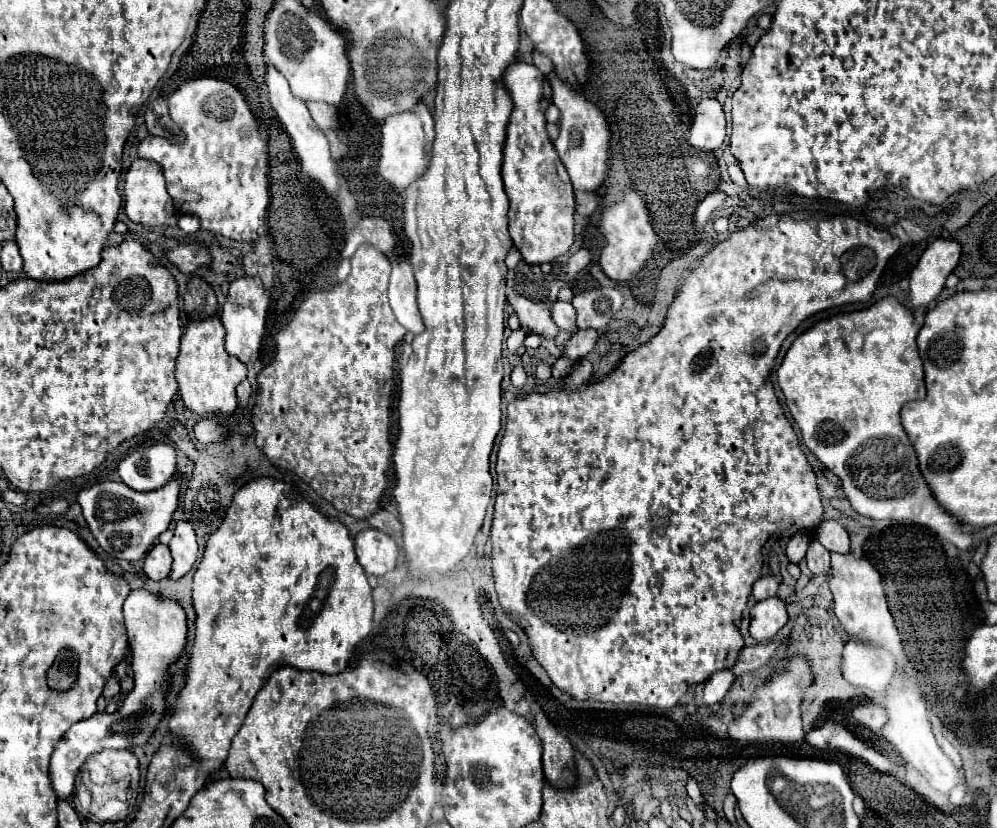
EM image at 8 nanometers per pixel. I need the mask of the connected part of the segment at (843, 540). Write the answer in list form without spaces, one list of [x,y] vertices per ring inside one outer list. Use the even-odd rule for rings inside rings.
[[[826,520],[818,526],[816,540],[830,552],[840,552],[840,554],[850,552],[850,534],[834,520]]]

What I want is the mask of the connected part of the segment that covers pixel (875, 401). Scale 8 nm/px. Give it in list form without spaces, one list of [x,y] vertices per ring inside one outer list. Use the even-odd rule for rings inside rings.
[[[892,296],[882,298],[864,310],[834,314],[826,320],[818,320],[792,342],[776,372],[778,384],[786,396],[792,418],[802,432],[804,444],[828,470],[840,476],[842,488],[858,514],[874,520],[914,522],[938,532],[960,550],[968,550],[972,546],[972,536],[964,532],[962,526],[958,526],[958,522],[954,522],[950,514],[938,506],[938,502],[934,502],[934,496],[920,476],[916,452],[900,424],[902,404],[926,396],[922,360],[918,358],[916,348],[918,330],[920,328],[914,324],[912,312]]]

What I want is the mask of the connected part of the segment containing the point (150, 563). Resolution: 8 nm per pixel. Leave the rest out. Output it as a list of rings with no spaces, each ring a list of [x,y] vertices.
[[[154,544],[144,558],[146,576],[152,580],[162,580],[170,574],[170,568],[172,568],[170,548],[166,544]]]

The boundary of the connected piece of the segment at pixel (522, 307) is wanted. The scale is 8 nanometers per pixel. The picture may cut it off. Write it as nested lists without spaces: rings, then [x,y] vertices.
[[[520,262],[514,270],[508,272],[508,280],[506,280],[506,298],[510,302],[510,306],[514,308],[514,312],[520,318],[520,326],[526,334],[542,334],[546,338],[556,338],[558,336],[558,326],[552,320],[552,304],[556,302],[556,294],[562,288],[562,282],[552,282],[546,280],[536,266]]]

